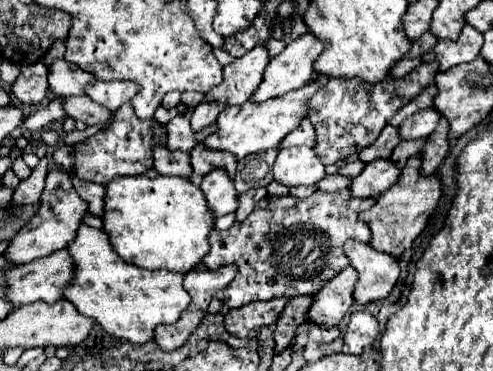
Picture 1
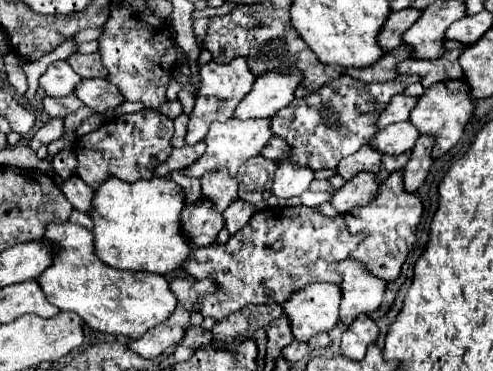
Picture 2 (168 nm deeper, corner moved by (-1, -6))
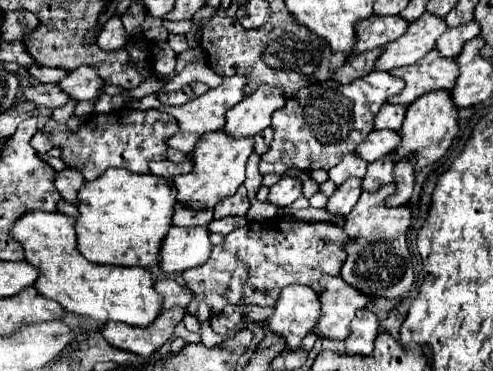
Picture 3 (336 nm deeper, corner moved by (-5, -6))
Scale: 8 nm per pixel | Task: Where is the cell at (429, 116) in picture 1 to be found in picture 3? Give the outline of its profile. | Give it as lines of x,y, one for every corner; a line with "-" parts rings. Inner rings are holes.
371,131
363,143
359,143
359,147
355,147
355,155
365,159
367,163
377,161
379,157
389,155
397,145
401,143
399,133
397,131

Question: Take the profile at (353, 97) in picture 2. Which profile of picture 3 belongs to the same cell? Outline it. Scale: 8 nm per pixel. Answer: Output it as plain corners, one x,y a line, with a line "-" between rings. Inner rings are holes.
375,71
349,85
329,79
313,87
303,87
297,95
287,99
281,111
273,113
271,127
275,129
275,139
269,151
261,155
259,173
285,173
285,169
291,167
307,173
313,169
329,171
373,131
373,119
379,107
397,95
403,85
401,79

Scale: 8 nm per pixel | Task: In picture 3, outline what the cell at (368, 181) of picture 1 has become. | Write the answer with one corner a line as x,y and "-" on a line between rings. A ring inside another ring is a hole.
353,177
353,179
347,179
343,185
339,185
335,189
335,193
329,197
325,209
333,215
349,215
349,211
355,207
357,199
361,195
361,179
359,177

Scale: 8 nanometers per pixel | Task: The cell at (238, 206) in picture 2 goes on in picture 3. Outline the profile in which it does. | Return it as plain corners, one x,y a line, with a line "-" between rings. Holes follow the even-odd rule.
223,217
223,219
213,219
207,229
211,233
221,233
221,235
229,235
231,231
235,231
237,227
243,227
247,223
245,217

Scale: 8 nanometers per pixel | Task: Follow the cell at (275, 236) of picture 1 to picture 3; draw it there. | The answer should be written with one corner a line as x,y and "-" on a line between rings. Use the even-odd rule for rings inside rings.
275,217
263,223
251,221
229,233
221,245
215,245
205,265
183,273
185,287
193,295
187,313
203,323
221,313
229,303
273,307
279,291
293,283
307,285
319,293
319,279
323,275
339,275
347,243
349,237
345,231
331,223
305,223
285,217

